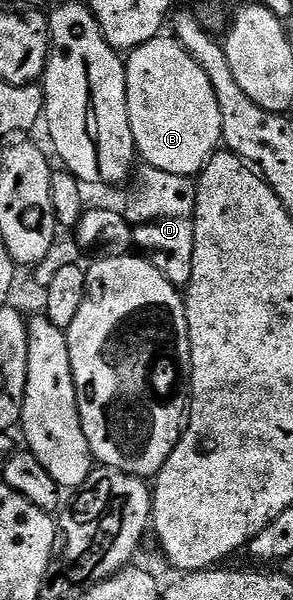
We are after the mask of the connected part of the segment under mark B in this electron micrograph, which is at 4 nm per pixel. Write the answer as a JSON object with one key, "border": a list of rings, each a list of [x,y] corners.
{"border":[[[160,37],[142,43],[126,56],[127,112],[129,129],[133,129],[133,141],[138,158],[153,169],[165,169],[165,173],[198,176],[212,155],[223,143],[223,122],[217,97],[205,69],[180,45],[174,37]]]}

